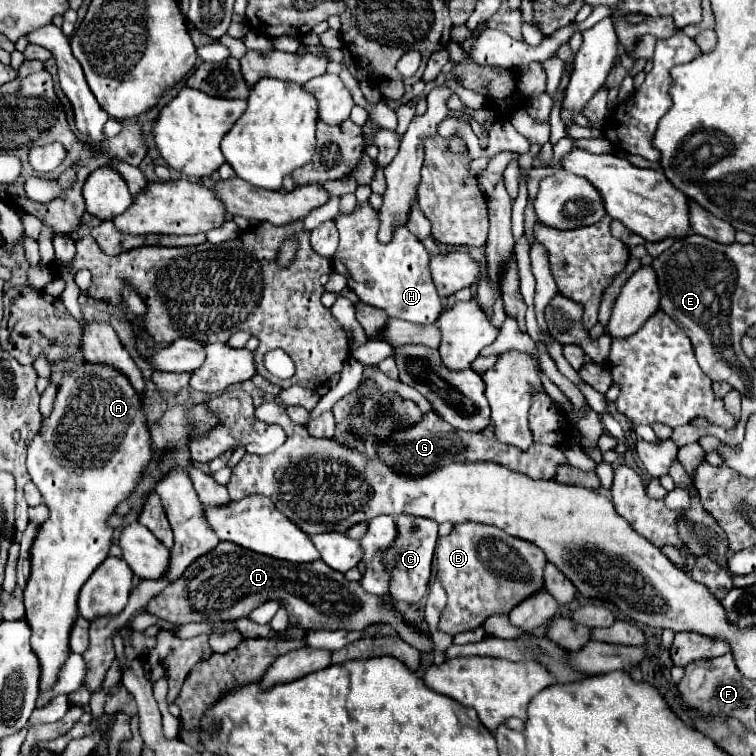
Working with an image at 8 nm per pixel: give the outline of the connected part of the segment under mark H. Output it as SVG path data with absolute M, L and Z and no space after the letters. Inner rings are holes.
M370 202L358 204L350 214L338 214L334 222L340 232L340 246L332 256L332 268L342 276L346 274L348 286L356 296L366 304L384 308L392 318L410 320L414 324L434 324L444 304L430 278L430 254L406 224L394 226L390 242L380 242L380 210L374 210Z

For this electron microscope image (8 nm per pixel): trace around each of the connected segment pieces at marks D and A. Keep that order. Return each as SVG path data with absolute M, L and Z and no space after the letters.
M220 542L214 550L202 554L200 558L196 558L186 570L184 574L174 580L166 590L162 590L162 594L158 594L154 600L148 602L146 612L152 616L158 616L166 622L172 624L188 624L188 622L214 622L214 620L228 620L228 618L244 618L248 616L254 608L258 608L264 600L278 600L288 614L306 614L306 621L297 622L305 633L318 630L364 630L370 624L392 624L394 630L410 644L414 644L418 650L428 652L434 648L432 640L428 640L426 636L422 636L420 632L412 630L410 626L406 626L400 618L398 612L394 608L388 608L380 596L368 594L364 592L358 582L350 582L344 578L342 572L330 570L322 560L314 560L308 564L296 564L296 562L282 562L278 558L270 558L270 556L262 556L262 554L254 554L242 546L234 546L232 542Z
M76 366L58 388L54 410L44 420L40 434L28 448L28 472L32 482L44 496L50 508L50 518L40 526L32 544L32 572L24 588L26 622L32 630L32 650L40 662L40 692L48 692L70 654L70 632L78 618L78 592L90 574L104 562L114 540L112 528L106 526L114 508L134 490L146 464L150 462L150 442L144 428L144 410L138 394L122 374L104 366Z

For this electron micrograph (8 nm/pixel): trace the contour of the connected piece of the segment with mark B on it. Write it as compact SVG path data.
M462 522L448 536L438 538L438 580L446 588L448 604L440 616L438 630L456 636L474 630L488 616L512 610L522 598L544 586L544 552L522 538L508 536L496 526Z

